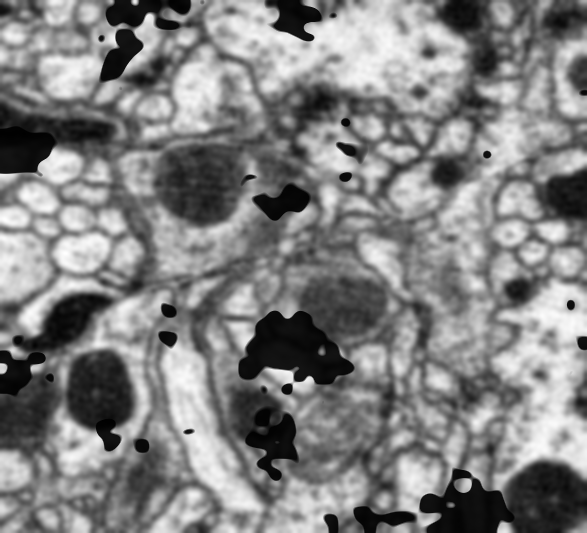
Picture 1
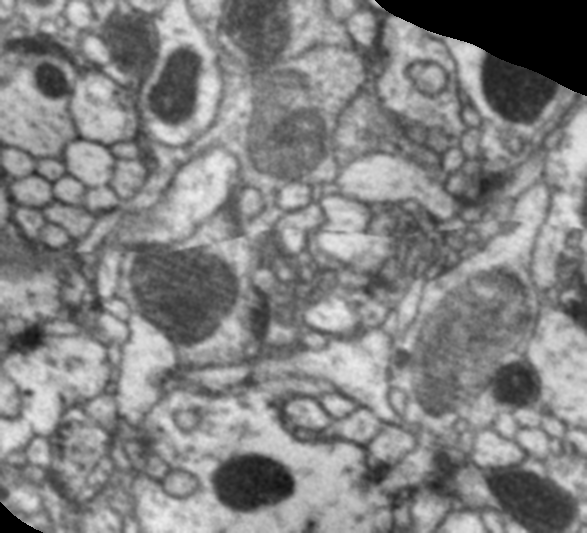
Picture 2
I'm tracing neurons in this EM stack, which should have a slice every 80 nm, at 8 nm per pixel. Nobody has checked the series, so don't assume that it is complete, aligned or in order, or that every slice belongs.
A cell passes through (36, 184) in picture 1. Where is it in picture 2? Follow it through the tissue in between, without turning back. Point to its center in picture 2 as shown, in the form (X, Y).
(34, 190)

